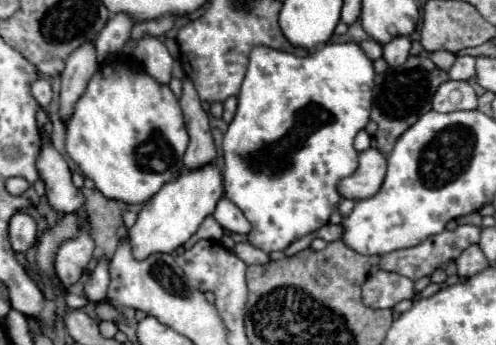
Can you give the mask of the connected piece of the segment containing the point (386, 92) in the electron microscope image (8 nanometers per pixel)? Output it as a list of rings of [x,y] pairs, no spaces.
[[[410,55],[404,65],[388,67],[386,73],[376,77],[374,105],[372,105],[370,119],[378,123],[376,147],[384,155],[388,155],[392,151],[392,145],[396,143],[396,139],[408,127],[412,127],[420,119],[420,115],[430,111],[432,97],[444,81],[448,81],[448,73],[444,73],[442,69],[436,69],[436,65],[432,65],[432,61],[428,57],[418,57],[418,55]]]

